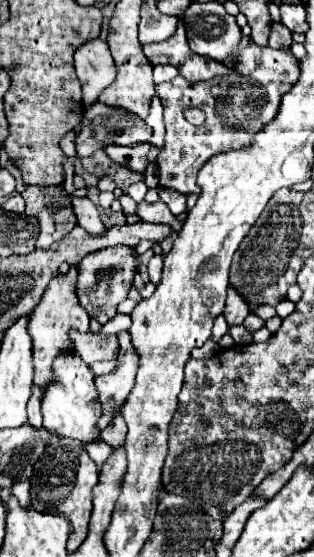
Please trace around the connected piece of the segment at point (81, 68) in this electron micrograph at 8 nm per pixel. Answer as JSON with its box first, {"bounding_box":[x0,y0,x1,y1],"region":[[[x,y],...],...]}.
{"bounding_box":[74,38,116,104],"region":[[[100,38],[84,42],[76,50],[74,62],[78,80],[82,82],[82,102],[92,104],[98,100],[100,92],[116,78],[116,66],[110,56],[108,44]]]}

